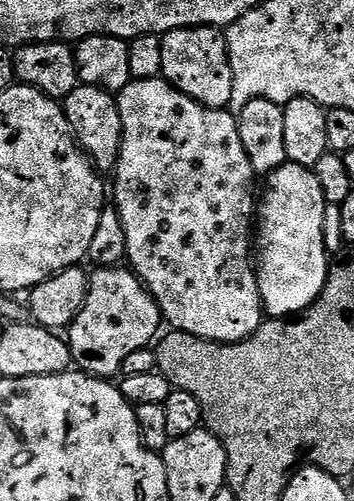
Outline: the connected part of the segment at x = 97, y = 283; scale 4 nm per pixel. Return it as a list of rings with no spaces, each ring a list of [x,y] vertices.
[[[122,266],[95,269],[90,274],[84,308],[80,308],[76,320],[68,328],[73,365],[94,378],[113,379],[113,374],[121,371],[124,360],[128,360],[132,352],[147,349],[159,337],[161,326],[164,326],[164,319],[160,308],[133,270]]]

